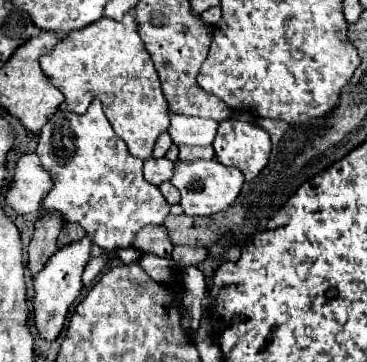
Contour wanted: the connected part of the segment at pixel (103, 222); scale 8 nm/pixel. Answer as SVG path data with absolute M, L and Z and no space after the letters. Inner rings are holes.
M93 100L85 114L71 114L65 106L59 106L59 110L41 128L35 152L41 158L41 164L45 164L45 168L49 168L53 176L53 188L43 200L43 210L59 210L65 222L81 224L93 238L93 242L105 252L111 252L117 246L131 246L135 234L143 226L163 224L169 216L171 204L165 200L157 186L149 184L143 178L143 160L129 154L125 142L113 132L99 100Z

